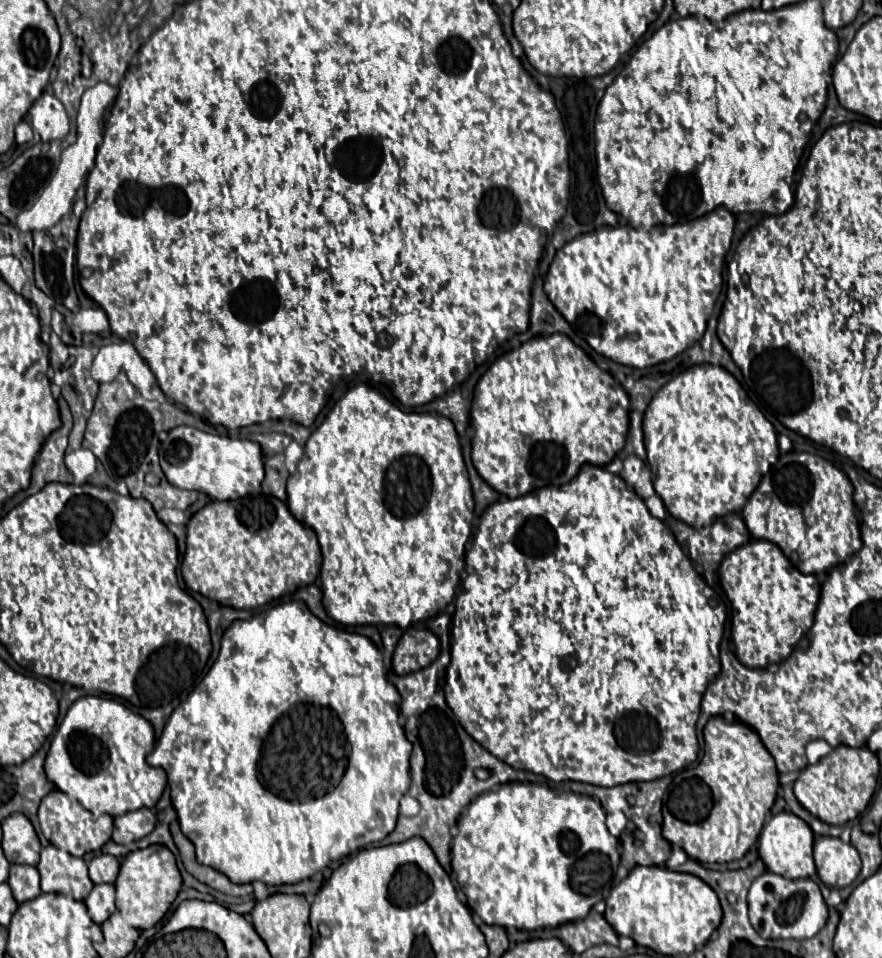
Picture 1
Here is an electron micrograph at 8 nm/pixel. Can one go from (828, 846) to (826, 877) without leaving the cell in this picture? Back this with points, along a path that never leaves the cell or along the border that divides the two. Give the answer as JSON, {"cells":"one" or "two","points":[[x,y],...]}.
{"cells":"one","points":[[831,859]]}

